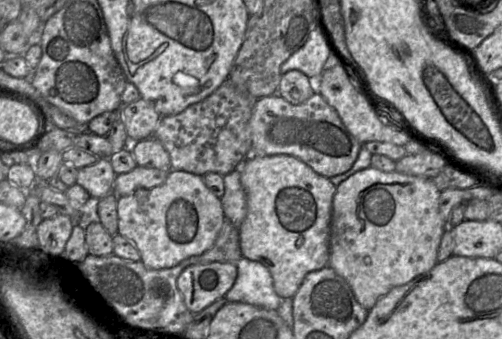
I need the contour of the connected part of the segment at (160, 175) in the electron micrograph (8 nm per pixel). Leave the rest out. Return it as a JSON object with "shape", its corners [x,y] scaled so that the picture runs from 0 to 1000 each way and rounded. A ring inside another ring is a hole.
{"shape":[[[273,487],[257,507],[231,516],[221,569],[239,581],[277,558],[299,558],[317,549],[327,540],[337,504]]]}

